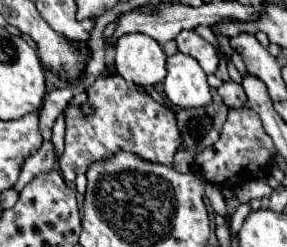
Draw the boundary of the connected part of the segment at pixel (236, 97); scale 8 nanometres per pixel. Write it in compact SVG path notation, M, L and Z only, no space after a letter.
M233 79L223 81L223 85L217 91L223 97L223 101L225 101L227 107L235 107L237 109L237 107L243 107L247 103L247 97L245 97L243 87L239 83L235 83Z

